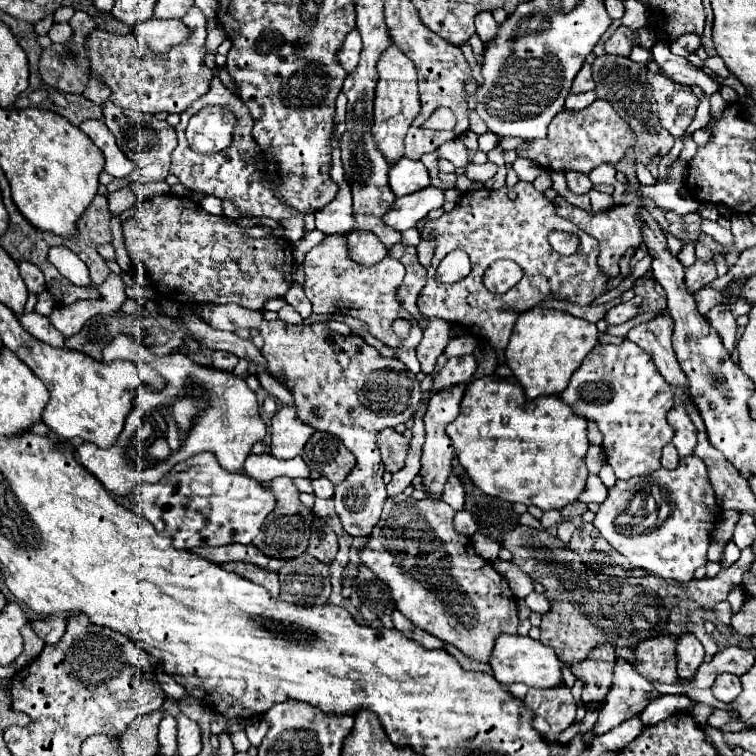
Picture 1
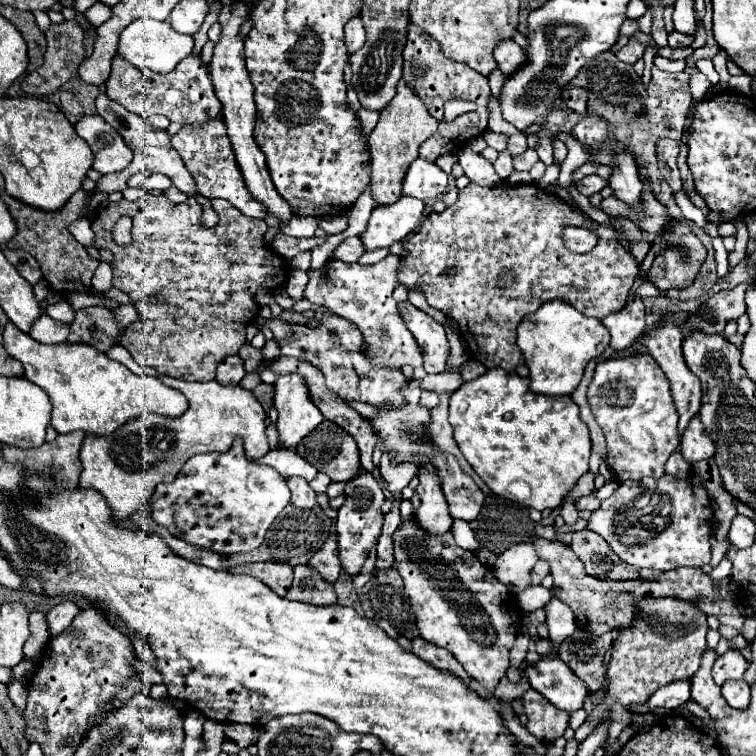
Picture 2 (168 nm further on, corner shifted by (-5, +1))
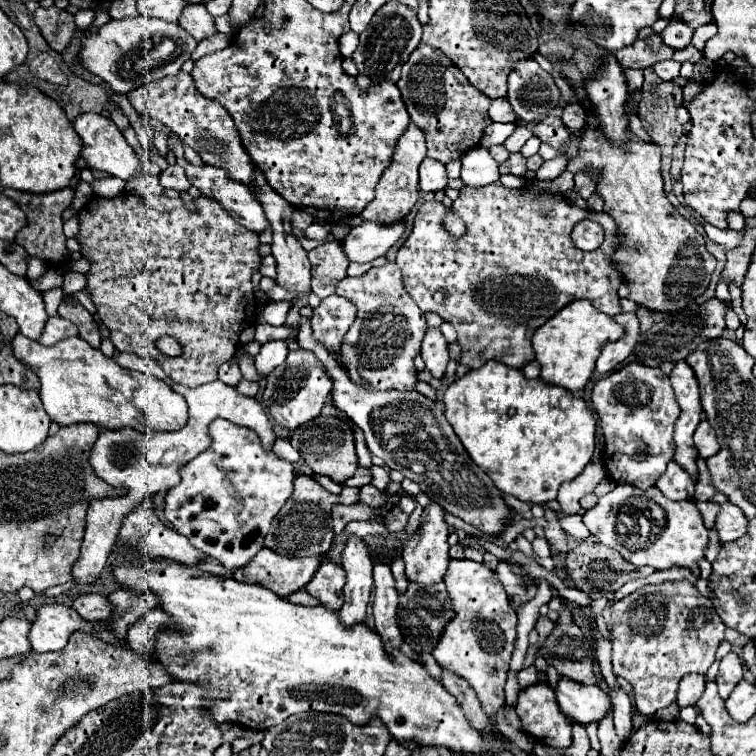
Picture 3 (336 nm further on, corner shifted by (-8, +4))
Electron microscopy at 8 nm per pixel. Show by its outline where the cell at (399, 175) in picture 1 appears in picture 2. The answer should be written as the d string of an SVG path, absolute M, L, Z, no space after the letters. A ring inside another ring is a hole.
M417 158L405 176L403 192L407 196L415 196L419 200L441 196L447 188L447 174L435 164L423 158Z

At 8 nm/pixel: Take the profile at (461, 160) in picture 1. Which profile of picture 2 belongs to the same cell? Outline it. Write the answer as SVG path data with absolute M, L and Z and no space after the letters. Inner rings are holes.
M469 146L459 150L457 154L461 168L465 170L465 176L481 186L497 186L501 184L501 178L497 176L497 172L493 170L493 164L487 162L481 154L473 152Z

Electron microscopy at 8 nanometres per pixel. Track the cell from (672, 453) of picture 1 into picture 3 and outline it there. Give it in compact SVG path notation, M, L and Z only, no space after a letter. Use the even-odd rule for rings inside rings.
M670 461L664 475L656 481L656 487L668 497L668 499L674 499L674 501L682 501L682 499L692 499L694 497L694 479L692 475L682 467L678 465L676 461Z

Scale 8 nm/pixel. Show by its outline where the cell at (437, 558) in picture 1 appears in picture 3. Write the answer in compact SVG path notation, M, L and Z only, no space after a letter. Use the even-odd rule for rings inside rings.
M450 559L444 583L454 607L454 617L446 623L432 655L438 665L452 669L456 675L470 681L486 715L494 715L504 705L504 683L516 645L516 613L510 607L508 595L496 573L482 563Z

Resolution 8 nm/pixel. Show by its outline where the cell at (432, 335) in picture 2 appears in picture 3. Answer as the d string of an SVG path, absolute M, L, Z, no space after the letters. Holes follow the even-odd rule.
M428 327L424 341L422 341L422 359L432 373L432 377L442 377L446 371L446 365L450 361L448 357L448 343L438 327Z

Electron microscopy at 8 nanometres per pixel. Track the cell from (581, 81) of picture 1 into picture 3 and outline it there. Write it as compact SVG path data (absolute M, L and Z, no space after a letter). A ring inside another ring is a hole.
M568 103L564 107L564 115L562 115L564 125L568 125L568 131L580 131L586 125L586 111L580 103Z

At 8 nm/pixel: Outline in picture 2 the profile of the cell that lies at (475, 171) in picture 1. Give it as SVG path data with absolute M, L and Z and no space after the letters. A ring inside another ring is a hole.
M507 150L499 154L499 158L497 158L497 162L493 166L495 166L495 172L499 174L499 178L503 178L503 180L515 170L513 168L513 156Z

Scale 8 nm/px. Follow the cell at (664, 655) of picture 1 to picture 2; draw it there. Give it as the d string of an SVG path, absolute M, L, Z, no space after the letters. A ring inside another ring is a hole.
M649 598L637 604L637 620L629 624L629 628L621 628L619 636L613 640L613 656L609 662L607 678L609 678L609 692L603 698L603 704L593 708L591 718L575 730L575 740L581 744L601 722L605 710L613 706L613 702L629 704L645 704L649 696L673 682L673 680L687 680L693 678L701 664L701 652L705 652L707 642L705 636L709 632L707 614L697 608L697 604L687 604L687 600L673 600L671 598Z

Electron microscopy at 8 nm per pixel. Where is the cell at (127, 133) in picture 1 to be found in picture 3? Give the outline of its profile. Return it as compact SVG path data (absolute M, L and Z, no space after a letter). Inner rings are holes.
M168 165L160 175L160 185L176 189L176 191L188 191L190 189L190 181L188 181L188 177L180 165Z

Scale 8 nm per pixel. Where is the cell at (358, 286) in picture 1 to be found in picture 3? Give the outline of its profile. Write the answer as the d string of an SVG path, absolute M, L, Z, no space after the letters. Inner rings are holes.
M396 263L372 267L368 273L360 277L344 277L342 281L336 283L336 295L346 297L358 307L358 317L344 337L344 363L350 379L356 383L364 381L364 385L370 389L398 389L398 391L414 389L416 385L414 357L420 353L420 343L426 333L426 319L420 307L412 301L412 297L404 293L402 273L396 267Z

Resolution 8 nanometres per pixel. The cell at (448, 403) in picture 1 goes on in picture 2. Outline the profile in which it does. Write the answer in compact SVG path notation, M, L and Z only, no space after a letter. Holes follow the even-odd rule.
M435 468L419 472L419 486L415 490L421 496L421 506L415 510L415 522L429 534L441 536L451 530L453 518L447 510L447 500L441 494L441 484L435 476Z

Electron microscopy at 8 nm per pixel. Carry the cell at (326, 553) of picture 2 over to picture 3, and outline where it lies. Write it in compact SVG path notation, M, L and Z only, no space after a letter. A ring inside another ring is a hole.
M324 557L320 561L320 567L314 573L312 581L306 585L306 589L316 599L320 599L322 605L326 605L330 609L340 609L340 605L344 601L344 597L342 597L344 581L346 581L344 569L338 563L334 563L328 557Z

